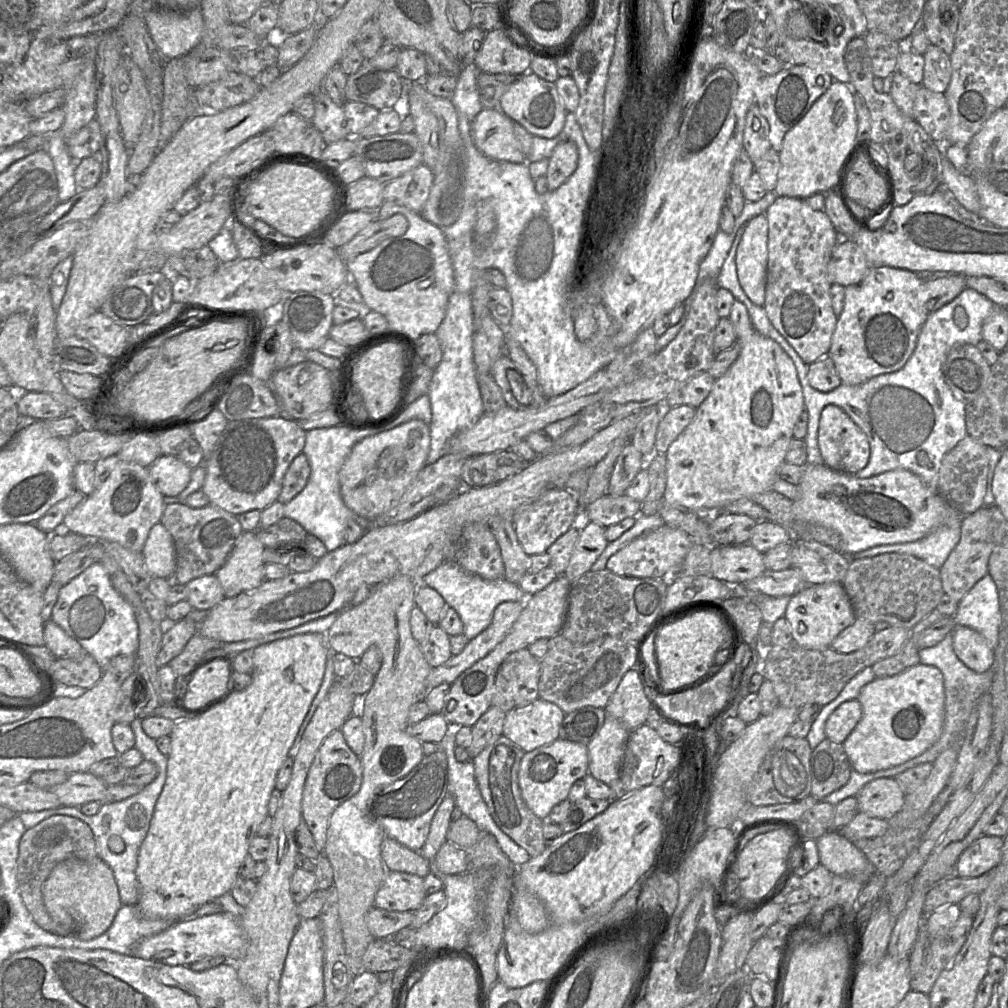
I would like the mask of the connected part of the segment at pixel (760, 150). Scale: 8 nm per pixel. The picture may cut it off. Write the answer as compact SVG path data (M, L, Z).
M755 103L746 114L742 144L753 163L771 148L768 134L769 124Z

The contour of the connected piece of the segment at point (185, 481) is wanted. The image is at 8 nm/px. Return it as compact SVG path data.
M160 455L149 467L152 483L163 496L177 496L189 484L192 468L176 455Z

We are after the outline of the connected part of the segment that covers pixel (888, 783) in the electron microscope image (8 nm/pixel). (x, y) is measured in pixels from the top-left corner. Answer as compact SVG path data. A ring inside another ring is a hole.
M882 777L867 783L856 798L858 812L888 820L902 808L905 793L895 777Z

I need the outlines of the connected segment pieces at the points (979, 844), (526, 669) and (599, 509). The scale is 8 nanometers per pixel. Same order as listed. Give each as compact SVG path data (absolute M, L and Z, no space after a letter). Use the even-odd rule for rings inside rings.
M982 834L960 855L955 874L968 878L991 872L1001 860L1003 846L1003 837Z
M526 649L510 653L501 663L495 677L495 692L491 705L507 713L515 707L523 707L537 698L540 679L540 661Z
M604 494L584 509L585 520L596 522L603 527L615 524L624 518L640 514L641 503L623 494Z

